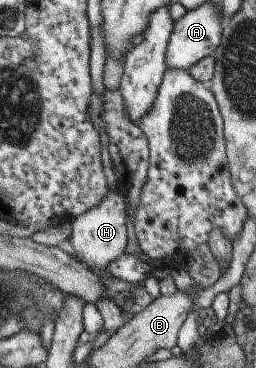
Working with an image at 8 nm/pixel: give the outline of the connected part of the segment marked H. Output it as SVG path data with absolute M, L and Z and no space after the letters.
M113 190L103 204L91 208L91 212L81 214L72 222L72 235L70 237L73 246L73 257L95 270L107 271L107 266L113 264L119 256L125 254L127 248L127 206L125 198Z

